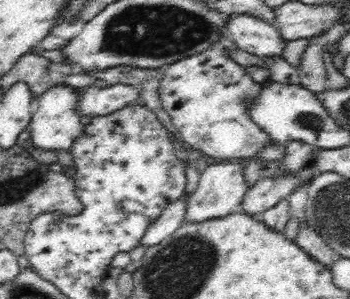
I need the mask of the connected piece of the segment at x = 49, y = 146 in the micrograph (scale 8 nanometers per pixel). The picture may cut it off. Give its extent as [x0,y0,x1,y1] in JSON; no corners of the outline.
[28,85,84,150]

